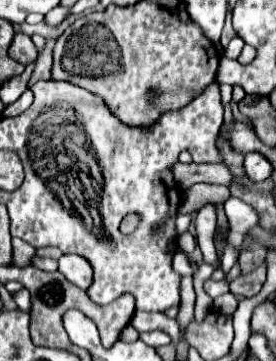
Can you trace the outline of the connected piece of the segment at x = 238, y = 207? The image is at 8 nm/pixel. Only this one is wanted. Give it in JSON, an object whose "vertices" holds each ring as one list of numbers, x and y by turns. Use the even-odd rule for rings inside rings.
{"vertices":[[228,198,224,202,224,210,230,222,230,234,228,234,228,242,234,246,240,246,246,238,246,234,258,224,258,214,252,206,244,204,238,198]]}

